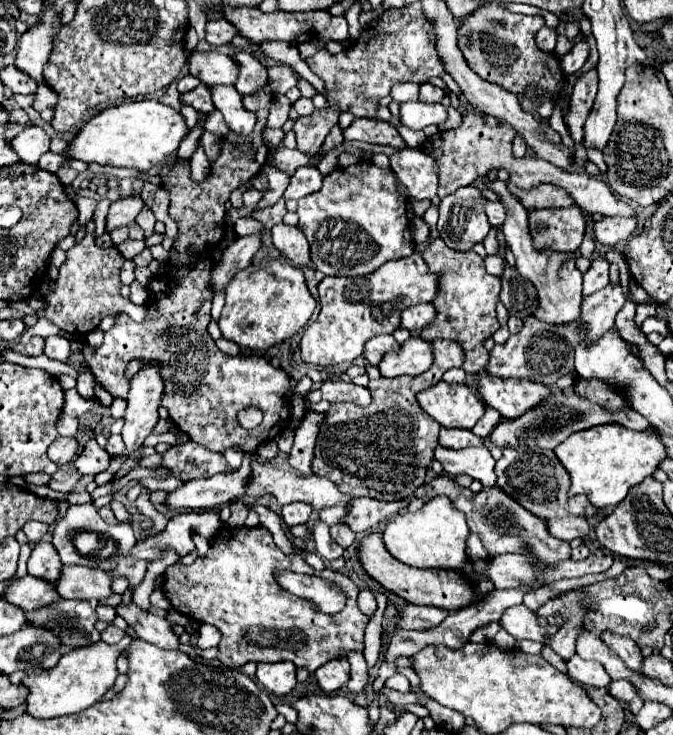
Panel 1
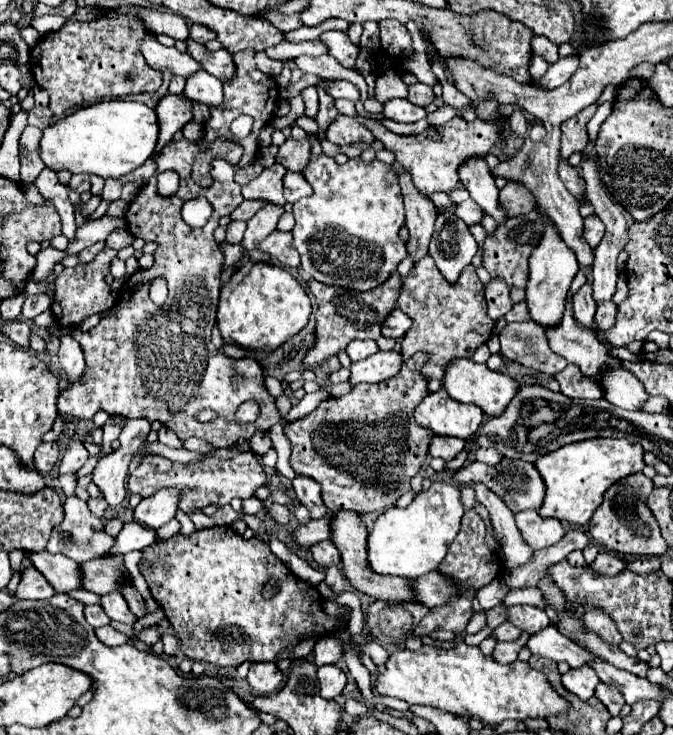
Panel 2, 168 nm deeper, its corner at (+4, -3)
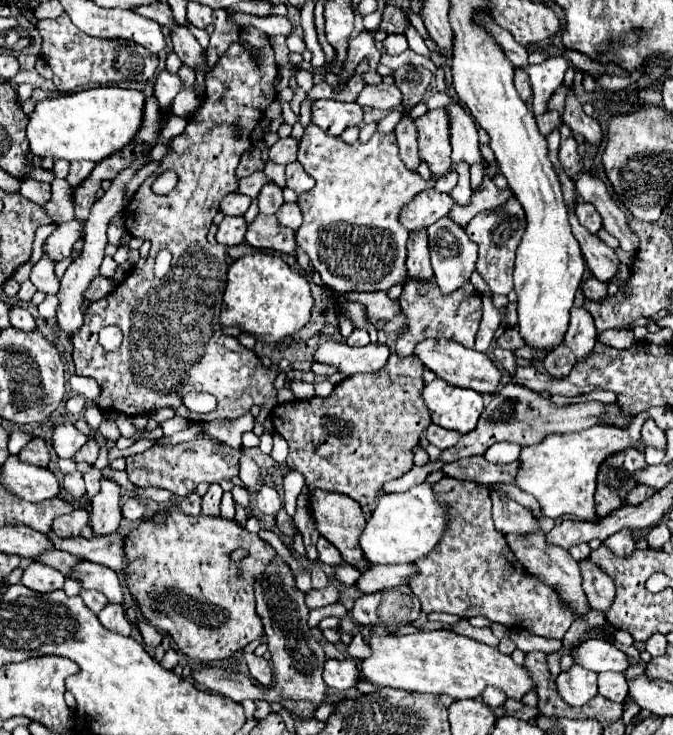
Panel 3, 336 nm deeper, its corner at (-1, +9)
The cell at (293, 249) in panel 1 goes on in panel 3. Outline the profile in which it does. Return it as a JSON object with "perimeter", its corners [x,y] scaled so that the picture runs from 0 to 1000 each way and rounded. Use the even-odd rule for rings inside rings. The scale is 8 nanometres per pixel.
{"perimeter":[[[383,291],[380,299],[368,307],[366,329],[377,337],[401,337],[410,343],[434,346],[440,340],[440,316],[419,307],[410,294]]]}

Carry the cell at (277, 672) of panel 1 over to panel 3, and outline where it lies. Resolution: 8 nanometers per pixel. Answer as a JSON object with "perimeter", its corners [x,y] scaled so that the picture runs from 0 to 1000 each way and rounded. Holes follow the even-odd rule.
{"perimeter":[[[363,890],[368,909],[371,909],[371,922],[377,922],[383,931],[389,933],[401,933],[404,931],[404,909],[401,903],[380,890]]]}

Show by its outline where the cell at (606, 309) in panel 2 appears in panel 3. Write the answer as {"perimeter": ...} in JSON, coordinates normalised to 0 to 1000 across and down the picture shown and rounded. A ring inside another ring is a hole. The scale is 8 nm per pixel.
{"perimeter":[[[874,378],[868,386],[868,400],[874,408],[883,408],[883,411],[892,411],[903,403],[903,386],[895,386],[889,378]]]}

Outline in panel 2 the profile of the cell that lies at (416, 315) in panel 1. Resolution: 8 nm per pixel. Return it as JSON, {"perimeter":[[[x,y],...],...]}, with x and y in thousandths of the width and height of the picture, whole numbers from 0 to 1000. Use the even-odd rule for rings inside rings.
{"perimeter":[[[587,419],[587,422],[578,424],[578,430],[569,435],[569,441],[566,441],[566,454],[569,454],[572,460],[596,460],[596,457],[602,457],[602,452],[608,449],[608,441],[611,441],[608,430],[596,427],[596,422]]]}

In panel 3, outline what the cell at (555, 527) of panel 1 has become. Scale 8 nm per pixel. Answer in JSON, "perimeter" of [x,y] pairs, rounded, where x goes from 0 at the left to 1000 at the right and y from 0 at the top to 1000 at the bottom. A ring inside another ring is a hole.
{"perimeter":[[[731,669],[731,702],[737,721],[746,727],[770,727],[770,729],[785,729],[788,724],[802,724],[802,710],[793,702],[790,694],[773,688],[770,683],[758,680],[755,675],[743,669]]]}

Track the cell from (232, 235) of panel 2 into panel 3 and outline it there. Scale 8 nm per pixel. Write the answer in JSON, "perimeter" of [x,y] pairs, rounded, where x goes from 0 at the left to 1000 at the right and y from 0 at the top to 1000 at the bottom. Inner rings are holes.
{"perimeter":[[[333,294],[333,299],[324,307],[321,327],[333,335],[348,335],[363,327],[366,318],[366,302],[360,294]]]}

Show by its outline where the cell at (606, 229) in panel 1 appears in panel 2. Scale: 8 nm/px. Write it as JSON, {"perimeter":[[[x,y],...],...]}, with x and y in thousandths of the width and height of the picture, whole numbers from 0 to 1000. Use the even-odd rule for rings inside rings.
{"perimeter":[[[878,291],[866,299],[866,324],[878,337],[884,337],[893,329],[896,318],[899,318],[899,307],[893,305],[893,299],[887,299],[887,294]]]}

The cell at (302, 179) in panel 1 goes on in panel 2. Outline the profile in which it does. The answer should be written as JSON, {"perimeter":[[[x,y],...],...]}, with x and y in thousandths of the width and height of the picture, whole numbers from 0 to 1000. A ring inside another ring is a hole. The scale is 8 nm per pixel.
{"perimeter":[[[426,234],[421,242],[423,250],[423,272],[438,275],[450,267],[462,267],[462,253],[444,234]]]}

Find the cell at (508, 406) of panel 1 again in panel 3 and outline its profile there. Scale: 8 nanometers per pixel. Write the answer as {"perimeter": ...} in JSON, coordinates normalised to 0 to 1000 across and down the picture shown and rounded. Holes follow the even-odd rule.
{"perimeter":[[[627,463],[627,468],[618,471],[615,482],[627,490],[627,495],[633,501],[639,501],[651,514],[663,517],[672,525],[684,525],[684,528],[701,528],[713,536],[734,536],[740,531],[740,522],[746,517],[746,506],[743,501],[716,479],[710,476],[698,476],[689,473],[686,468],[675,465],[675,463]]]}

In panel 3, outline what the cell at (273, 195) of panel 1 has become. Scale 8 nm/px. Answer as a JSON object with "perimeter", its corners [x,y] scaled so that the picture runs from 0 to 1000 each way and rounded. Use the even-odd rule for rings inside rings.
{"perimeter":[[[348,261],[348,264],[339,264],[336,272],[330,272],[330,280],[327,286],[333,291],[345,291],[345,294],[363,294],[366,286],[371,283],[374,278],[374,269],[368,267],[360,267],[357,261]]]}

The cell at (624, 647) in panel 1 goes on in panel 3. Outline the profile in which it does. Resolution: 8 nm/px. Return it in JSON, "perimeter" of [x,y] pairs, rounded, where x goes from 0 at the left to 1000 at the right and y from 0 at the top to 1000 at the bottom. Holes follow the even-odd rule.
{"perimeter":[[[865,762],[862,776],[865,776],[865,797],[868,797],[868,805],[871,805],[877,824],[883,830],[900,835],[906,830],[906,822],[912,819],[912,811],[915,811],[915,800],[912,800],[909,786],[900,784],[877,762]]]}

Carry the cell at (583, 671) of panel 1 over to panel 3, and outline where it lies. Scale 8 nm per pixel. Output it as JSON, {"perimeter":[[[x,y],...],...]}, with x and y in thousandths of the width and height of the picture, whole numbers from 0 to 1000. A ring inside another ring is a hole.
{"perimeter":[[[853,903],[847,912],[832,914],[832,920],[826,922],[829,944],[847,961],[868,961],[886,944],[886,922],[886,914]]]}

